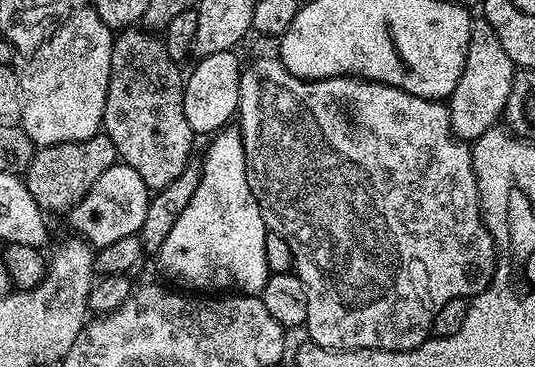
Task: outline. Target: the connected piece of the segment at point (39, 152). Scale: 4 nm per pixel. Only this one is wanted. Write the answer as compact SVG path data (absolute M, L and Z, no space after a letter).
M99 132L88 140L37 147L24 172L24 181L28 192L32 192L32 200L36 200L43 212L65 215L73 206L80 204L84 196L88 196L88 188L92 188L92 184L100 180L100 175L108 172L108 168L118 161L112 140L105 132Z

